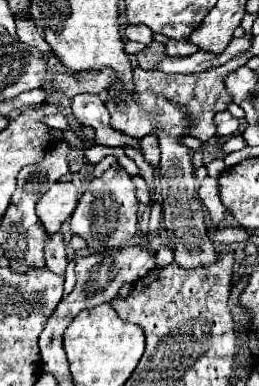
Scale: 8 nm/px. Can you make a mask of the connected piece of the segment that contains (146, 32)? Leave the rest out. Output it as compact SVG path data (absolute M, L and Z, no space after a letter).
M128 25L124 29L124 35L130 39L130 41L138 41L138 43L148 43L152 41L152 31L146 27L146 25Z

